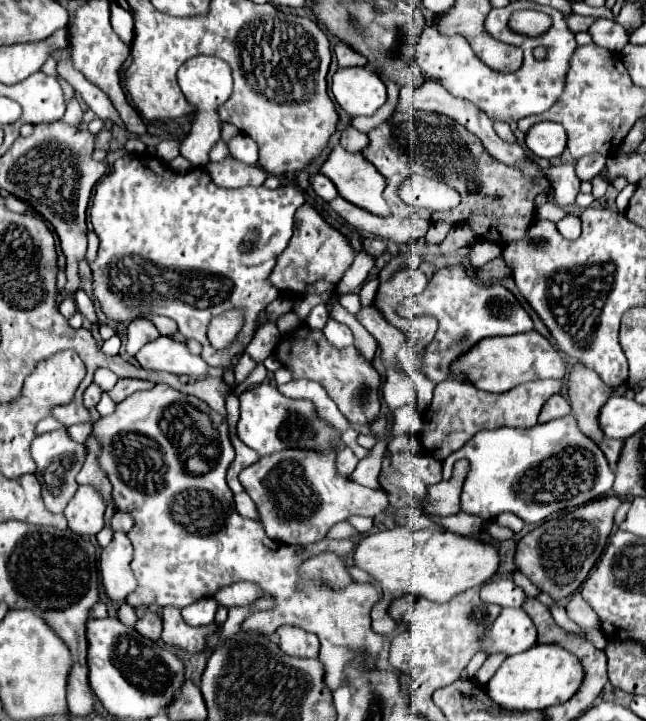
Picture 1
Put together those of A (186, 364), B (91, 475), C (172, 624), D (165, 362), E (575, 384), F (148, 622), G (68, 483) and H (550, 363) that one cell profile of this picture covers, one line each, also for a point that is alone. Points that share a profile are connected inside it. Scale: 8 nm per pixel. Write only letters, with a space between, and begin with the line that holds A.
A D
B
C
E
F
G
H

